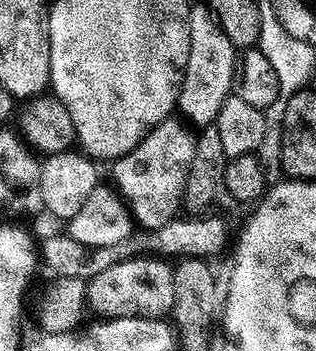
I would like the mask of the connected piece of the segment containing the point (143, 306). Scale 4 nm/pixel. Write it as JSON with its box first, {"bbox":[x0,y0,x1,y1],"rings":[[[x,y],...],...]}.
{"bbox":[83,256,174,319],"rings":[[[137,256],[127,258],[106,272],[87,279],[83,301],[87,309],[93,310],[96,316],[104,318],[146,317],[163,319],[174,304],[172,266],[160,256]]]}

